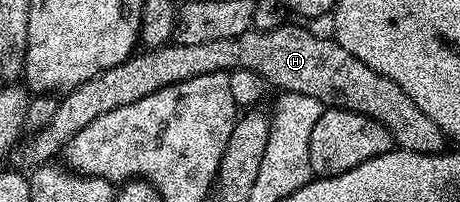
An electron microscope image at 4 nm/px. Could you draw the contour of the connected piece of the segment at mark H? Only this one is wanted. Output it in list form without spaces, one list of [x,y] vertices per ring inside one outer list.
[[[283,24],[274,30],[251,28],[235,38],[208,40],[208,44],[180,44],[171,41],[164,46],[143,49],[143,54],[135,53],[116,64],[116,68],[108,68],[92,76],[92,80],[84,80],[84,84],[65,91],[49,124],[33,131],[29,135],[30,139],[27,137],[17,147],[17,165],[26,172],[33,171],[35,166],[47,165],[53,159],[50,157],[53,154],[55,157],[68,140],[80,132],[80,128],[92,124],[92,120],[96,120],[96,116],[104,116],[104,112],[116,112],[116,108],[124,108],[124,104],[136,104],[136,100],[144,100],[144,96],[152,96],[152,92],[160,88],[168,88],[208,72],[232,70],[256,72],[256,76],[266,81],[267,87],[274,89],[275,86],[275,91],[312,96],[320,100],[323,107],[368,116],[388,131],[393,145],[399,150],[421,154],[443,153],[442,129],[428,120],[428,116],[424,116],[416,104],[412,104],[412,100],[398,84],[392,84],[392,80],[368,68],[368,64],[356,60],[356,56],[352,56],[352,52],[347,52],[345,48],[340,48],[333,37],[321,38],[302,26],[290,25]]]

